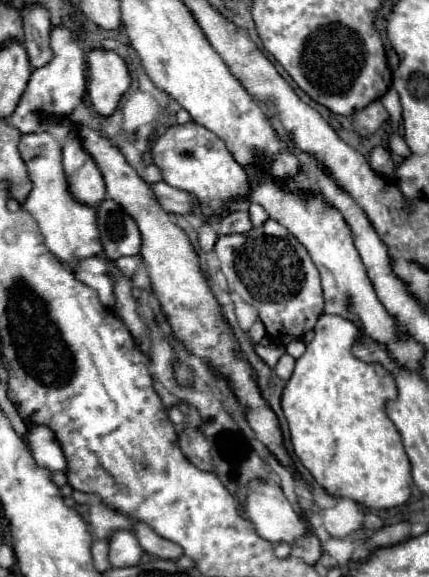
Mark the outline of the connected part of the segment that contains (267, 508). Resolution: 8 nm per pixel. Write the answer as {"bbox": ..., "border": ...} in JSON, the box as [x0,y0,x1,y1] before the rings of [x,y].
{"bbox":[246,481,312,545],"border":[[[258,481],[248,495],[246,513],[258,535],[272,545],[294,545],[300,537],[312,531],[312,525],[294,511],[282,489],[270,487],[266,481]]]}

